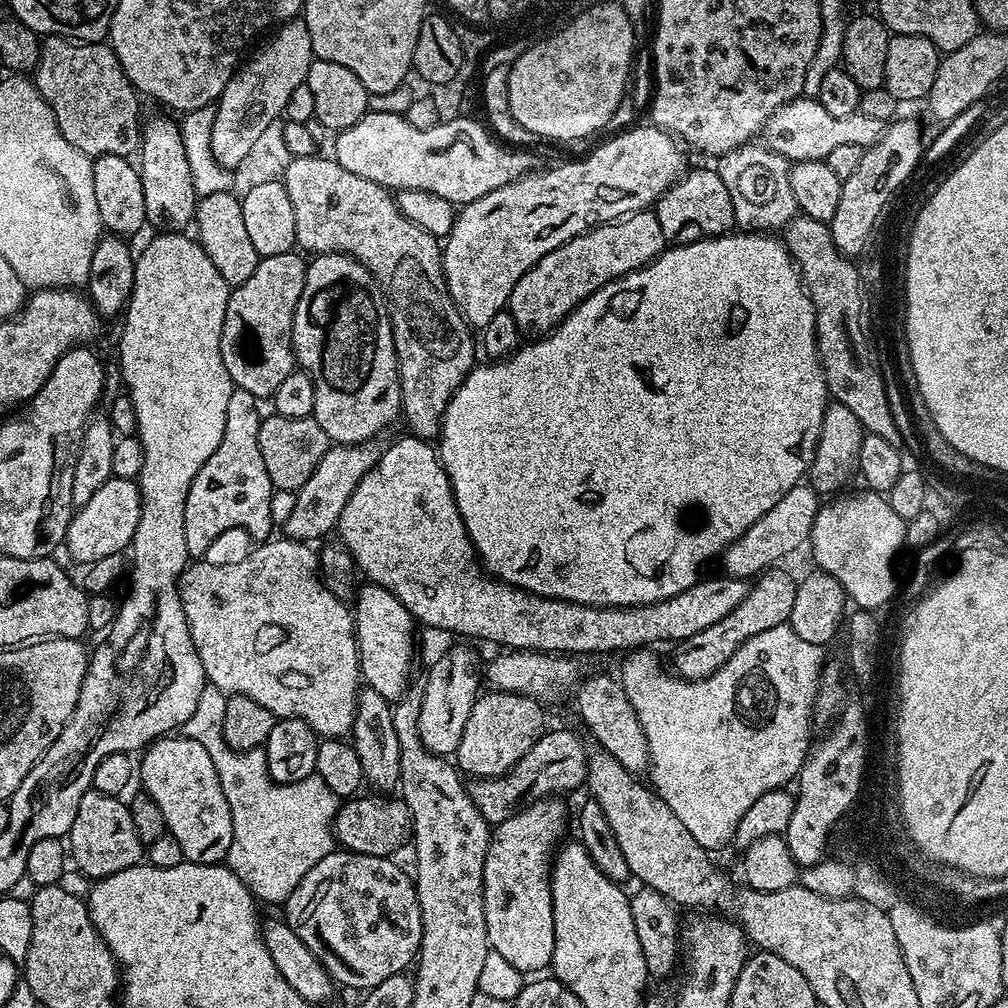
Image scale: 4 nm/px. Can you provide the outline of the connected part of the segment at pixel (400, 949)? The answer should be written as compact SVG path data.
M333 850L298 882L283 905L283 919L310 946L310 950L322 962L337 985L367 990L386 982L386 978L399 976L404 968L417 959L422 942L422 914L416 897L416 885L413 877L408 876L389 857L372 857L370 854Z

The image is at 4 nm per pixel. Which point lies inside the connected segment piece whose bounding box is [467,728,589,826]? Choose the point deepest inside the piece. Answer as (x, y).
(557, 763)

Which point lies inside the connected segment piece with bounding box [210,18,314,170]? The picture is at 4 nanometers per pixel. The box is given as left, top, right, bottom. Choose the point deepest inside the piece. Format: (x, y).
(255, 97)

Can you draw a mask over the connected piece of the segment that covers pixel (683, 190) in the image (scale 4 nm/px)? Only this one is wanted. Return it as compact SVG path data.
M712 166L696 168L693 172L692 169L685 171L676 183L657 198L654 211L665 241L672 246L723 236L733 231L736 223L730 193Z

